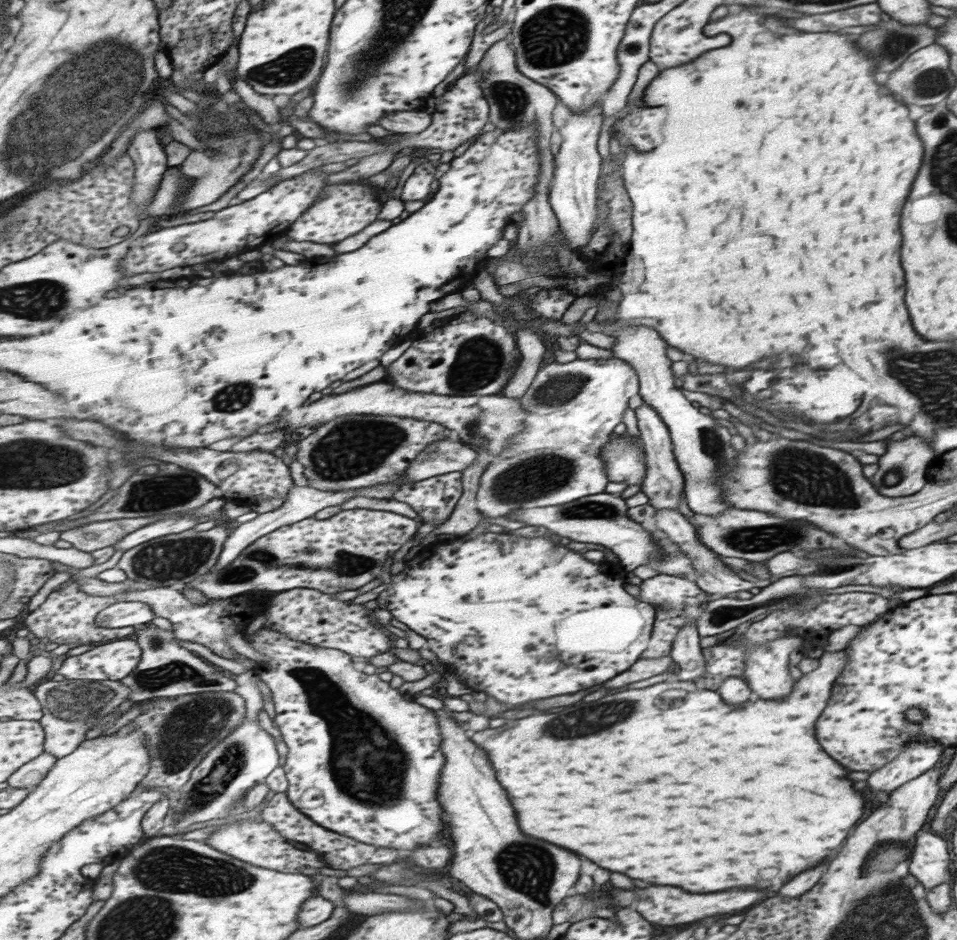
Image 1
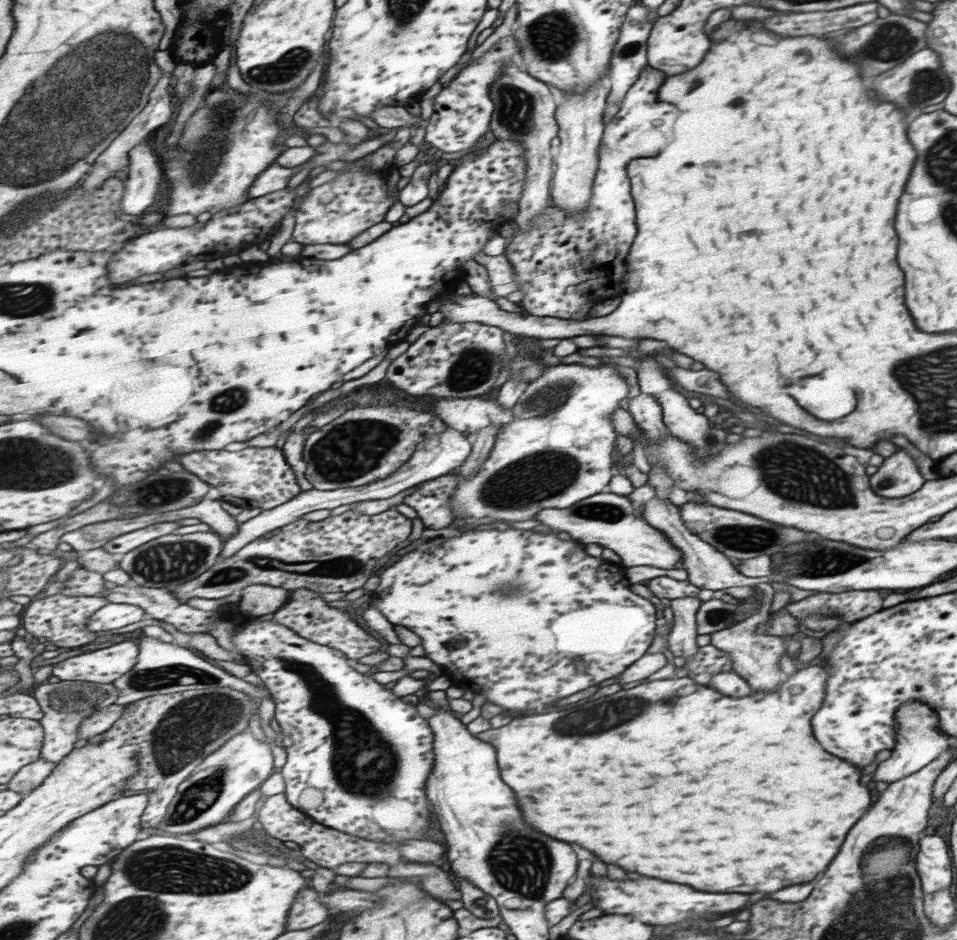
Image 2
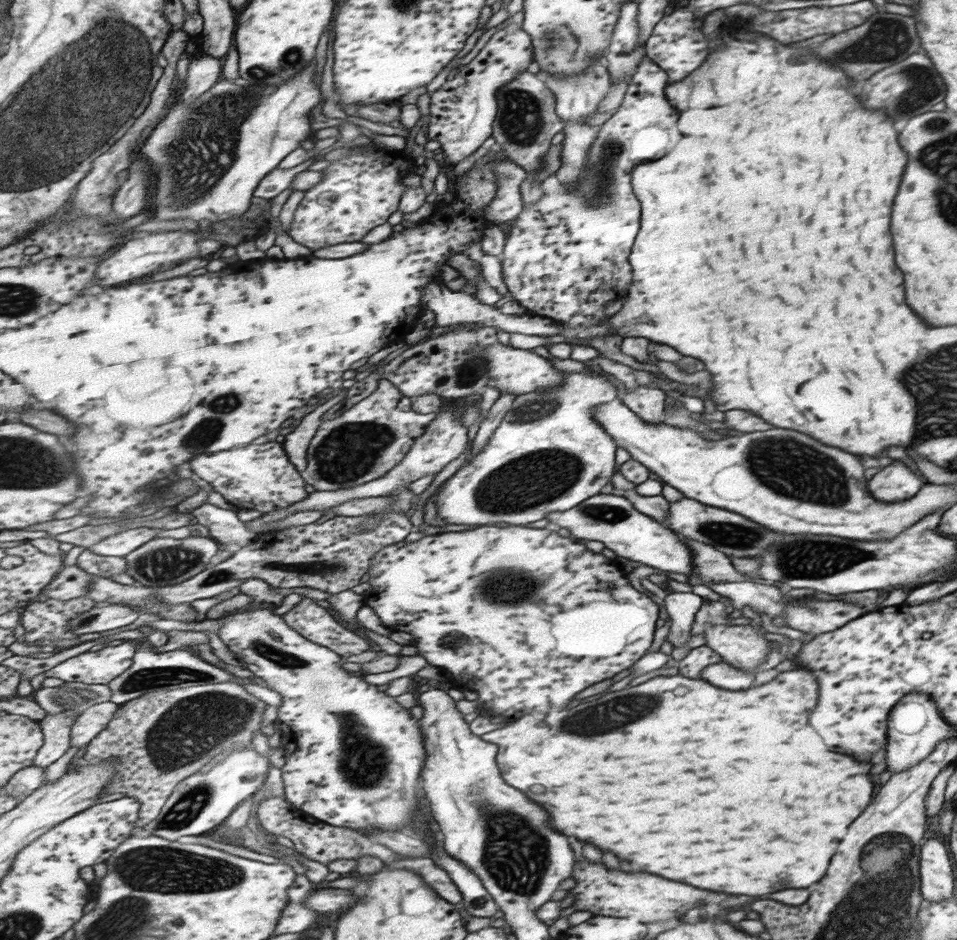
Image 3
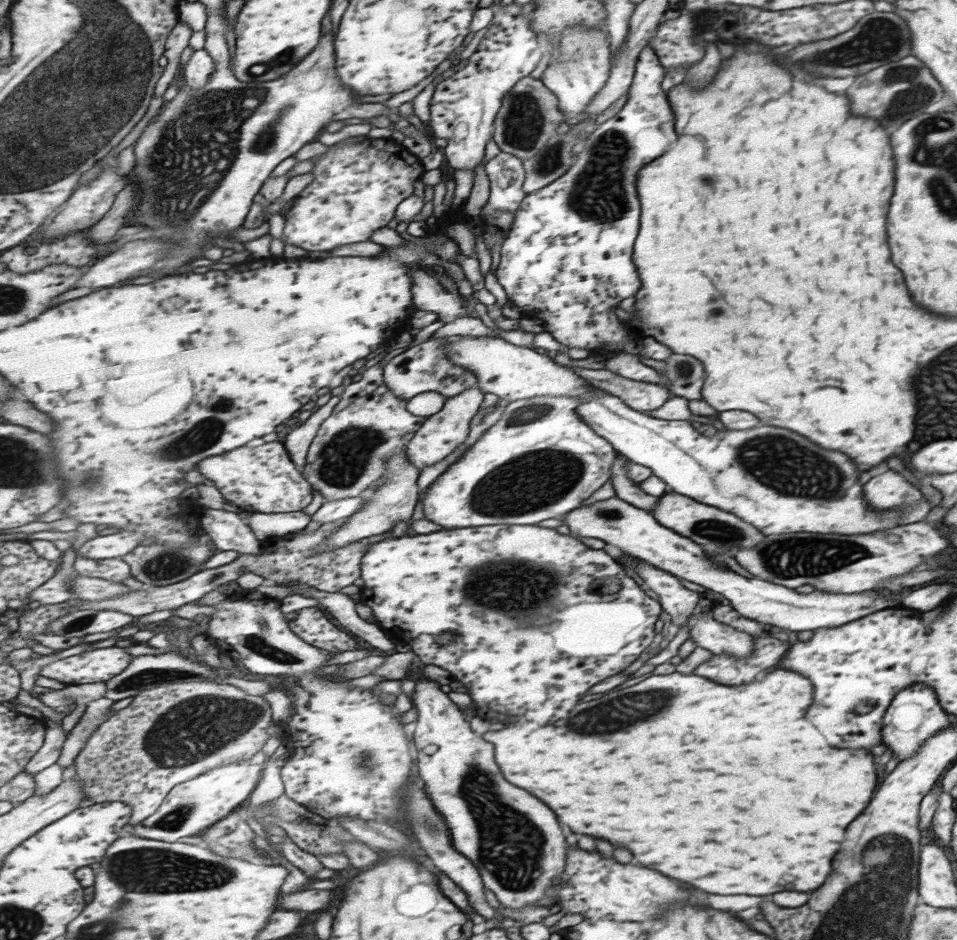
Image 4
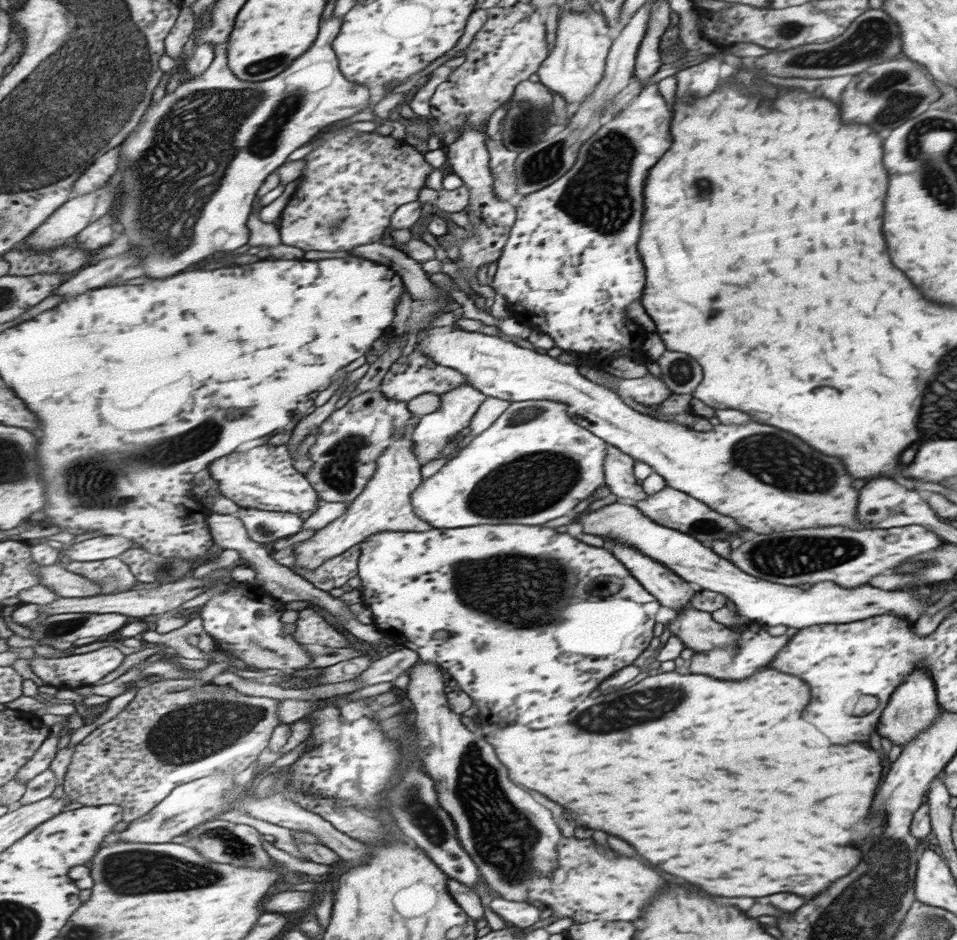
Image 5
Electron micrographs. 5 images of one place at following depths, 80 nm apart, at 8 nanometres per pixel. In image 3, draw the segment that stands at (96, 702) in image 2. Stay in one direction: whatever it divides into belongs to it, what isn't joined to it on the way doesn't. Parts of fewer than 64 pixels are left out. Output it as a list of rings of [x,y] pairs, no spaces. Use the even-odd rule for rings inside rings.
[[[64,682],[59,687],[41,687],[34,691],[32,698],[47,712],[39,726],[43,730],[43,746],[35,757],[33,765],[40,767],[51,766],[72,746],[72,728],[76,719],[90,706],[112,700],[112,690],[106,684],[85,684],[83,682]]]

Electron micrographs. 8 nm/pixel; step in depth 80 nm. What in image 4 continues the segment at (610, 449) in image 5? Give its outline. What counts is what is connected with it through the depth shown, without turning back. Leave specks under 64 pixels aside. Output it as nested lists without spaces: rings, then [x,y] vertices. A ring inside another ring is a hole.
[[[617,454],[611,463],[611,484],[614,490],[614,496],[623,499],[624,502],[632,506],[639,507],[643,511],[651,513],[653,507],[657,505],[658,496],[649,496],[645,494],[637,485],[629,481],[625,473],[627,460],[618,459]]]

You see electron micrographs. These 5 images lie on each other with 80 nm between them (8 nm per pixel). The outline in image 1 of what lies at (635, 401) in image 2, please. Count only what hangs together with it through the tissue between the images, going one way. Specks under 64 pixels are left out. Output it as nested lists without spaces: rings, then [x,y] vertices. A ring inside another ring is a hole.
[[[644,403],[633,411],[637,416],[638,440],[642,443],[646,454],[646,476],[643,478],[640,491],[647,497],[649,506],[654,509],[673,508],[676,510],[681,496],[684,496],[684,478],[674,459],[666,424],[659,418],[655,410],[650,410],[649,406]]]

